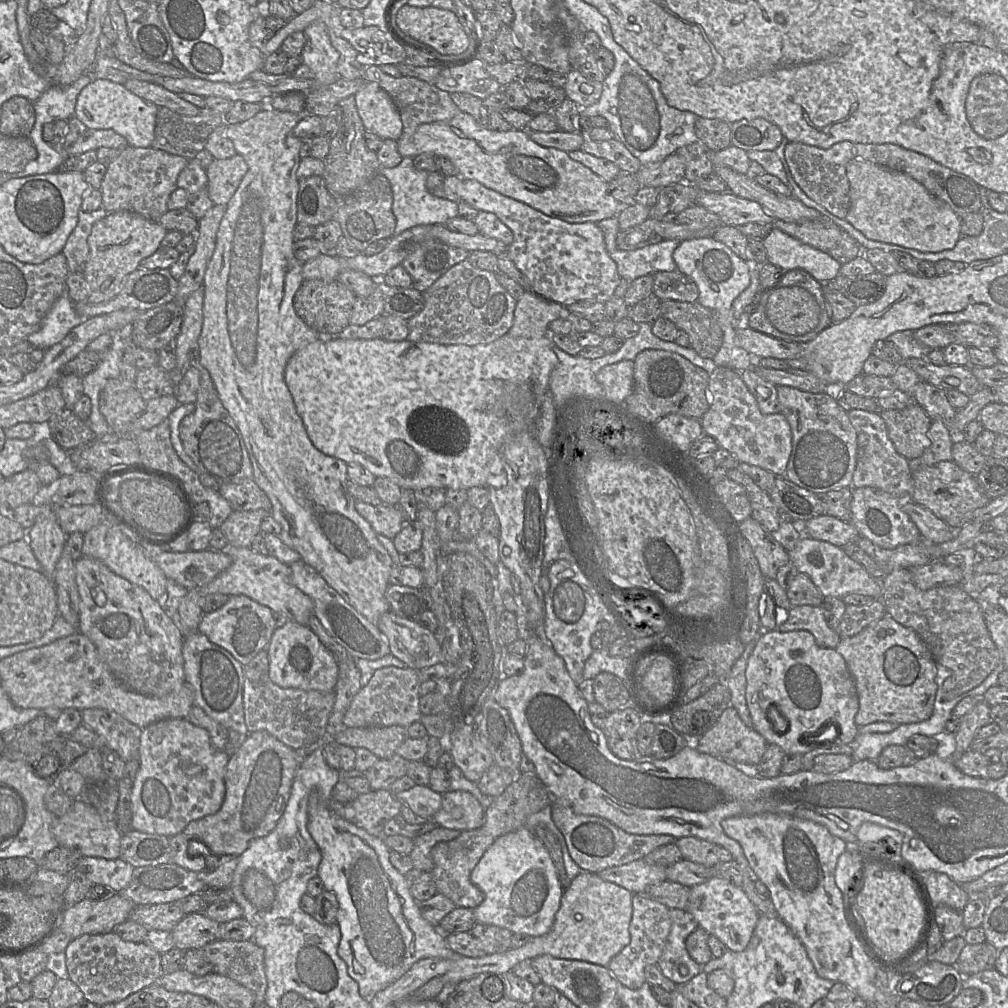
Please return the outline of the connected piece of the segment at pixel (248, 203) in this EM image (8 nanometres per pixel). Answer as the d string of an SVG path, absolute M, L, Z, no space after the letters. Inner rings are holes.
M263 106L260 112L246 121L237 124L224 124L225 136L232 141L236 154L243 157L248 166L248 170L233 197L226 205L225 213L217 231L215 249L204 275L203 323L198 339L199 359L202 366L209 373L222 405L228 411L241 433L251 461L253 480L269 498L271 503L270 514L281 526L280 539L288 547L298 552L301 560L314 568L326 583L351 607L369 622L376 625L379 618L389 611L385 591L389 586L388 580L394 563L385 547L379 542L377 534L371 525L355 510L355 499L350 495L346 487L347 464L340 459L323 454L310 441L303 421L296 411L293 398L284 377L285 368L289 359L298 350L317 341L321 337L297 316L293 307L294 295L304 281L301 274L304 263L299 262L293 253L293 231L297 224L296 198L298 179L296 171L301 160L299 157L299 149L302 143L302 140L293 135L293 129L305 116L311 116L305 109L300 113L292 113Z

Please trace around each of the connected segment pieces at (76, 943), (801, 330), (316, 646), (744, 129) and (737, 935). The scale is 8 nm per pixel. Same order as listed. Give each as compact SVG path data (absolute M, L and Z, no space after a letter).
M113 931L81 935L71 940L64 953L69 979L80 988L85 1000L98 1007L127 998L156 983L163 974L159 952L145 942L125 941Z
M787 286L772 290L766 304L766 314L780 332L803 335L818 325L820 307L806 289Z
M288 620L272 633L266 649L269 679L282 688L333 692L338 679L338 663L307 625Z
M741 119L730 123L731 145L748 151L775 150L783 135L778 126L762 119Z
M720 876L690 887L687 911L696 919L698 926L716 936L727 949L743 951L749 944L760 913L741 887L734 886Z

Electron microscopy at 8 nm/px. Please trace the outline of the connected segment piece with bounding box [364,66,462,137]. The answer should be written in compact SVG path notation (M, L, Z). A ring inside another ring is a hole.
M380 66L366 67L364 79L377 83L391 97L401 117L403 125L401 137L410 137L421 124L449 120L462 112L453 103L448 92L425 81L409 76L395 78L384 73Z

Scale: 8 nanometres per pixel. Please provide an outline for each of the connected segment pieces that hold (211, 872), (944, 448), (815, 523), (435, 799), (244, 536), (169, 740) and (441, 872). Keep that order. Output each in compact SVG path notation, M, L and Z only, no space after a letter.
M208 854L206 867L197 873L206 888L222 889L230 887L238 857L232 855Z
M932 420L928 430L930 447L921 455L924 465L931 466L940 461L952 460L952 445L956 436L941 420Z
M821 514L805 522L805 534L802 536L826 541L841 548L851 541L856 541L860 535L851 521Z
M415 785L409 790L399 792L396 797L415 814L430 820L442 805L442 794L433 791L429 786Z
M264 510L232 511L219 528L228 545L248 548L260 533L261 521L267 514Z
M186 718L155 722L142 729L139 770L131 789L131 828L172 837L191 822L216 813L225 797L224 776L229 757L211 743L208 732Z
M520 773L502 794L494 798L485 810L482 826L465 830L451 841L437 843L431 850L434 868L430 872L437 891L450 899L456 907L474 909L484 900L484 893L470 881L470 874L478 864L486 850L494 841L510 832L525 826L526 820L549 804L554 799L546 786L535 773Z

